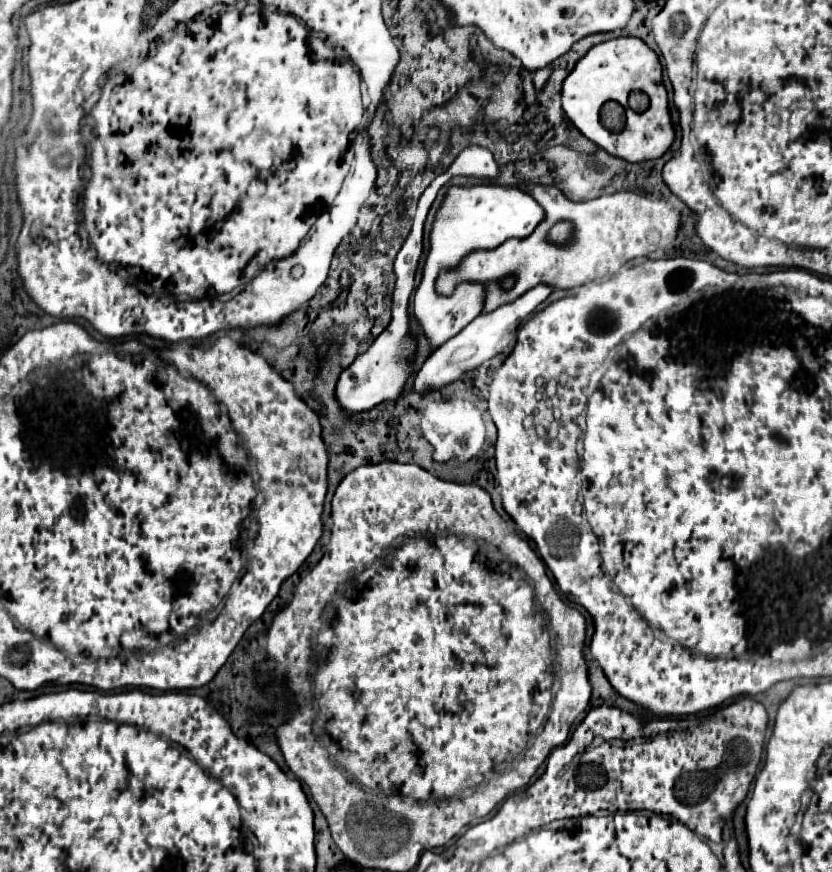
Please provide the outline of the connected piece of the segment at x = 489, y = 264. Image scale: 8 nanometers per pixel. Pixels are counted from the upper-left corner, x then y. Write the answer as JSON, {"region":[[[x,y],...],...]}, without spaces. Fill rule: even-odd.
{"region":[[[530,186],[528,190],[536,202],[540,202],[548,220],[544,220],[536,232],[524,240],[508,240],[494,250],[468,254],[458,270],[440,274],[436,282],[436,290],[440,294],[448,296],[458,282],[482,282],[488,286],[484,312],[492,312],[538,284],[552,284],[558,290],[580,287],[581,291],[596,282],[614,278],[622,268],[640,266],[644,256],[650,252],[668,248],[682,228],[684,202],[678,198],[650,200],[634,192],[616,192],[588,202],[572,202],[552,186]],[[560,220],[572,220],[576,226],[574,240],[568,246],[556,246],[546,240],[548,228]],[[508,274],[516,274],[516,286],[512,290],[502,290],[500,280]]]}

